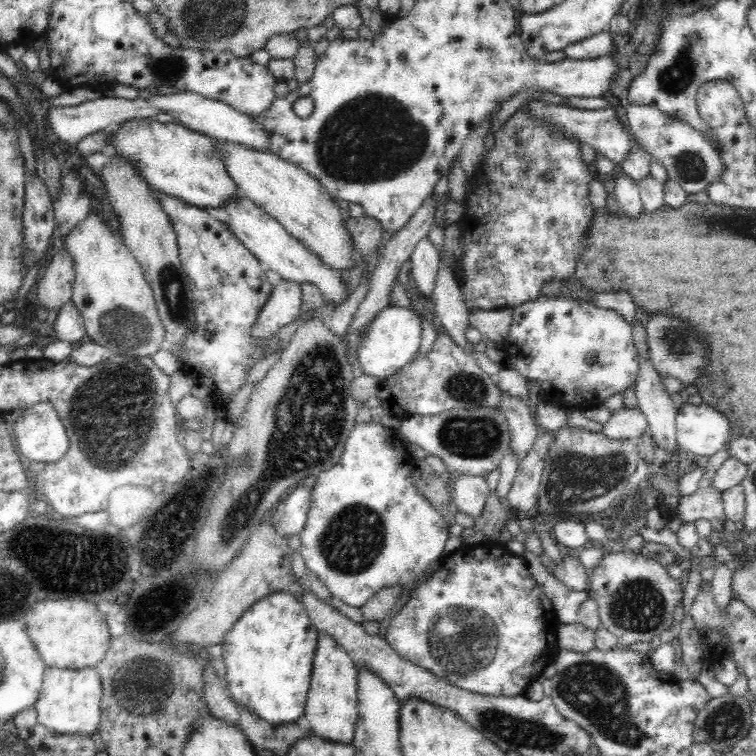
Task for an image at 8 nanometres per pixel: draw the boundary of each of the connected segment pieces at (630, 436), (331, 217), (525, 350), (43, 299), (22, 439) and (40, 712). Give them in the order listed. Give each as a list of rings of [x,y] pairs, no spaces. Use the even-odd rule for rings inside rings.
[[[624,406],[611,414],[611,418],[605,422],[600,432],[610,440],[636,442],[648,432],[647,418],[638,406],[634,408]]]
[[[214,138],[217,154],[222,158],[228,177],[243,196],[274,218],[288,233],[318,255],[330,268],[344,270],[352,266],[358,254],[346,235],[343,205],[334,200],[326,188],[294,164],[268,151],[248,149],[244,144]]]
[[[539,296],[534,301],[526,301],[524,304],[515,306],[512,308],[512,322],[509,328],[508,336],[500,346],[505,352],[504,366],[505,368],[512,368],[518,370],[518,372],[527,380],[535,380],[539,382],[540,386],[546,386],[548,394],[553,396],[553,400],[556,402],[562,402],[566,404],[568,402],[569,407],[587,407],[596,406],[600,404],[604,398],[612,396],[612,394],[618,394],[618,392],[624,392],[626,388],[630,388],[632,383],[635,382],[639,371],[639,354],[636,345],[634,344],[634,337],[632,336],[632,330],[630,326],[622,320],[620,314],[616,314],[614,310],[608,310],[600,306],[596,306],[592,302],[577,301],[574,298],[543,298]]]
[[[60,248],[55,254],[49,254],[50,262],[44,270],[42,280],[38,282],[38,302],[46,310],[60,310],[71,301],[75,280],[74,263],[66,249]]]
[[[46,402],[21,412],[14,422],[14,438],[22,456],[32,462],[56,462],[68,448],[65,427],[56,409]]]
[[[47,667],[40,695],[33,705],[37,723],[58,735],[82,734],[90,737],[100,724],[102,692],[101,681],[94,667],[81,670]]]

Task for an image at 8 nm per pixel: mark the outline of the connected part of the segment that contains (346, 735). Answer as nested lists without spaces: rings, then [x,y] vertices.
[[[319,632],[315,647],[313,666],[311,671],[311,688],[307,693],[304,715],[310,722],[311,733],[331,740],[332,742],[353,742],[354,731],[358,718],[358,674],[359,671],[352,658],[326,632]]]

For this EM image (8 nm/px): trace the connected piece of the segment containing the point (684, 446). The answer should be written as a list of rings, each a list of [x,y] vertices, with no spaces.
[[[685,403],[677,410],[677,443],[684,457],[712,456],[732,437],[729,420],[714,407]]]

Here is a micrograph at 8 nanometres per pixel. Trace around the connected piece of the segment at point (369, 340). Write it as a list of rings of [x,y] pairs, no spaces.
[[[390,305],[384,310],[378,310],[378,314],[374,314],[370,322],[366,322],[366,328],[360,332],[358,344],[353,347],[355,356],[351,360],[356,360],[362,374],[382,381],[410,362],[419,351],[420,345],[420,317],[410,309]]]

